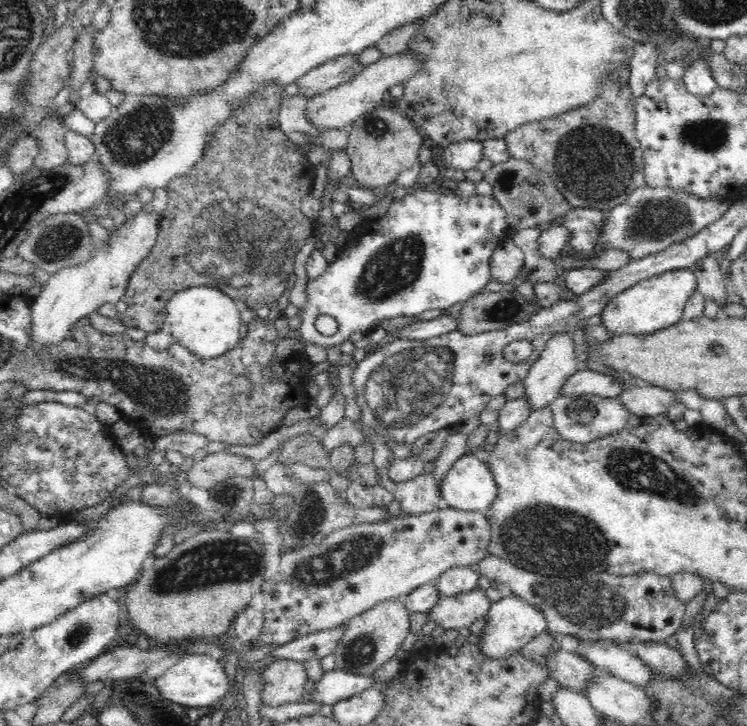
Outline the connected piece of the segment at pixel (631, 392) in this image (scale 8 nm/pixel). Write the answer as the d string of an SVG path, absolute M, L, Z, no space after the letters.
M654 385L646 388L628 386L618 397L629 412L638 417L664 414L679 402L673 390Z

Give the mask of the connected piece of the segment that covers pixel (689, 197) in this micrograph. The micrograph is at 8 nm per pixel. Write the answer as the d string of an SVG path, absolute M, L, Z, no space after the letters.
M641 186L630 193L626 202L615 206L607 212L607 218L602 226L602 236L598 238L601 248L606 250L624 250L629 252L631 260L640 260L648 254L658 254L668 250L672 243L686 240L689 236L695 235L699 230L708 226L711 222L717 221L730 208L724 198L698 198L693 194L682 192L674 188Z

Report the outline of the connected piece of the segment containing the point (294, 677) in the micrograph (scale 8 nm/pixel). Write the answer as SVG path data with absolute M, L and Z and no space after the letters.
M276 659L264 667L262 702L268 706L282 706L302 701L307 672L301 662Z

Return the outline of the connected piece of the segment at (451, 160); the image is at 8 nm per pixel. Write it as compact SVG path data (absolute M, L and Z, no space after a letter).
M465 140L449 144L443 150L443 162L447 170L470 170L484 158L482 141Z

